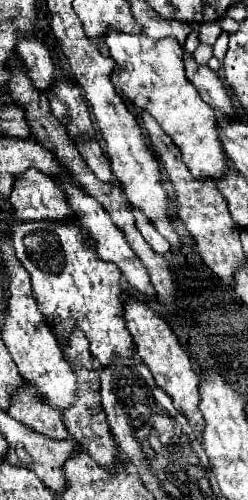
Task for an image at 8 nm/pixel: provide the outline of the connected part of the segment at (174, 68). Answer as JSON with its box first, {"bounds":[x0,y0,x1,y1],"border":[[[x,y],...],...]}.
{"bounds":[105,31,231,179],"border":[[[109,31],[105,35],[109,55],[117,61],[111,81],[117,93],[139,109],[153,115],[163,131],[181,149],[183,161],[195,179],[221,179],[229,173],[231,163],[219,135],[215,111],[199,97],[197,89],[187,81],[183,67],[183,47],[173,37],[153,41],[147,35],[127,35]]]}

